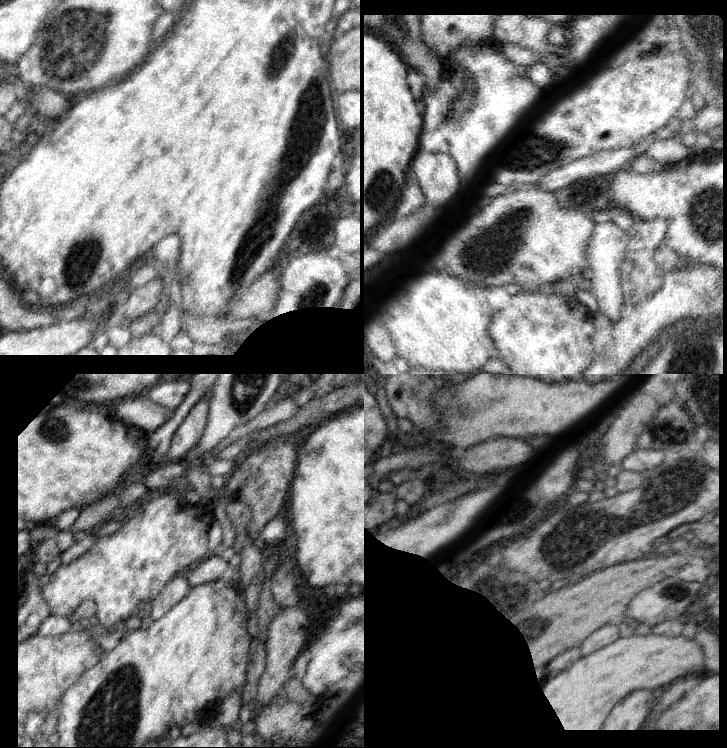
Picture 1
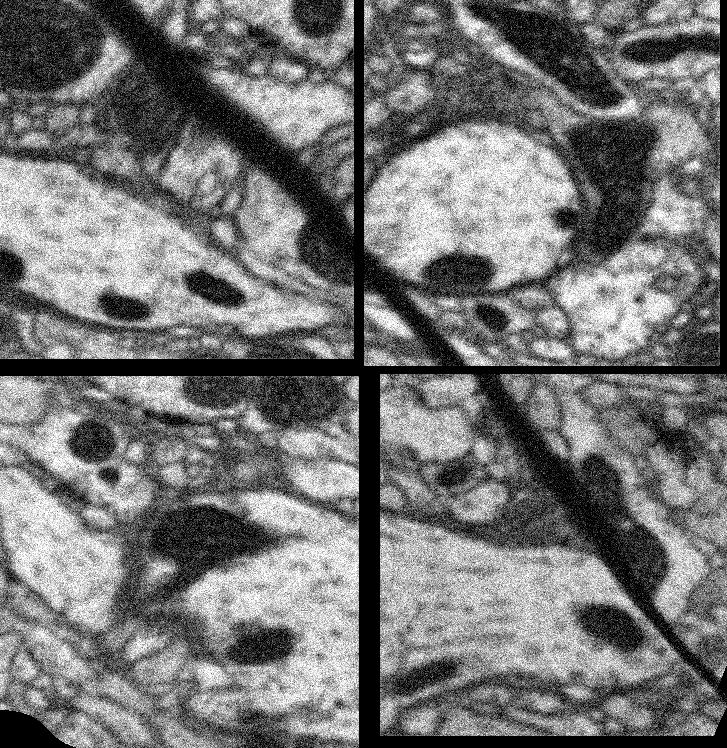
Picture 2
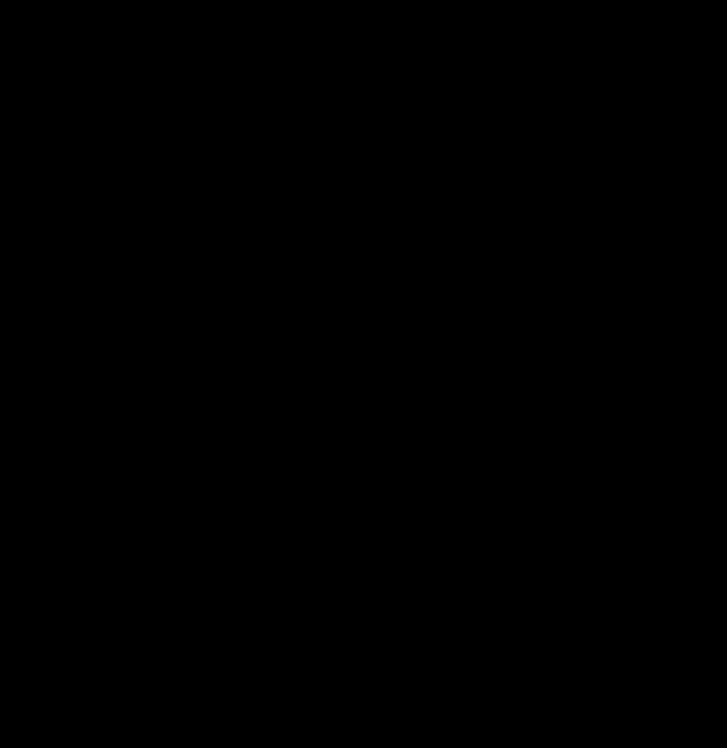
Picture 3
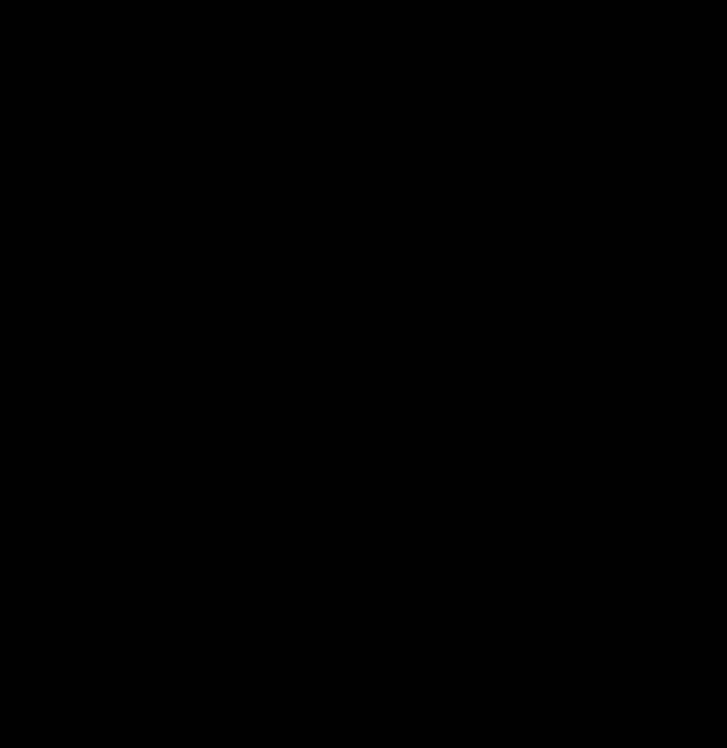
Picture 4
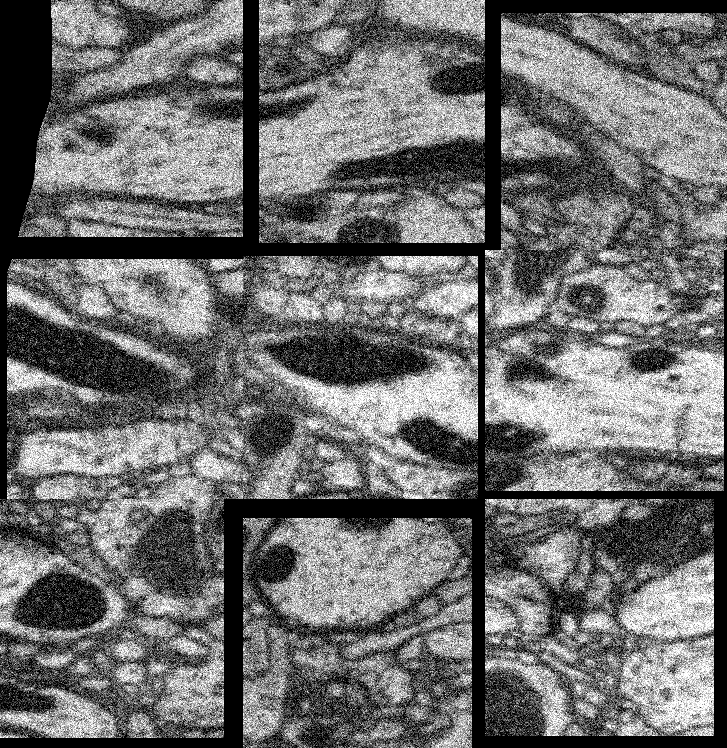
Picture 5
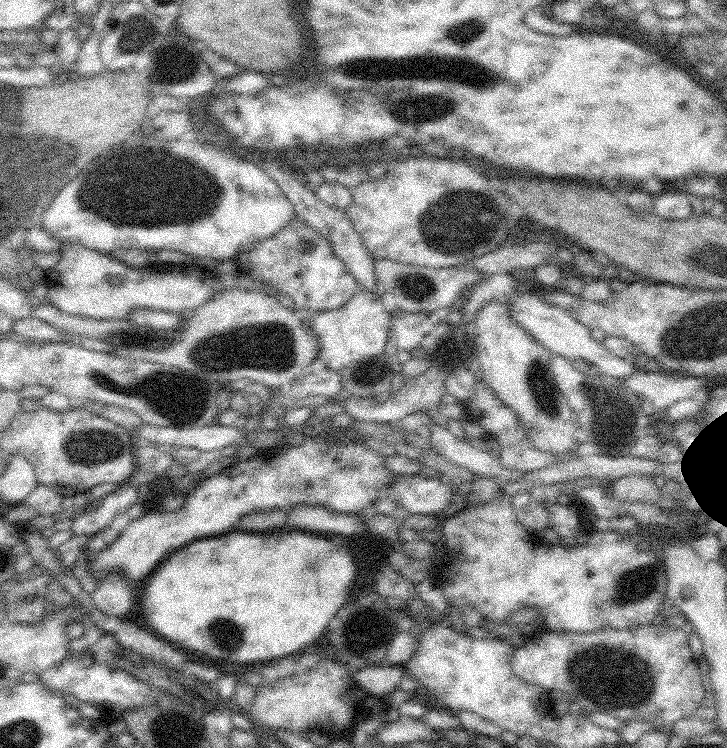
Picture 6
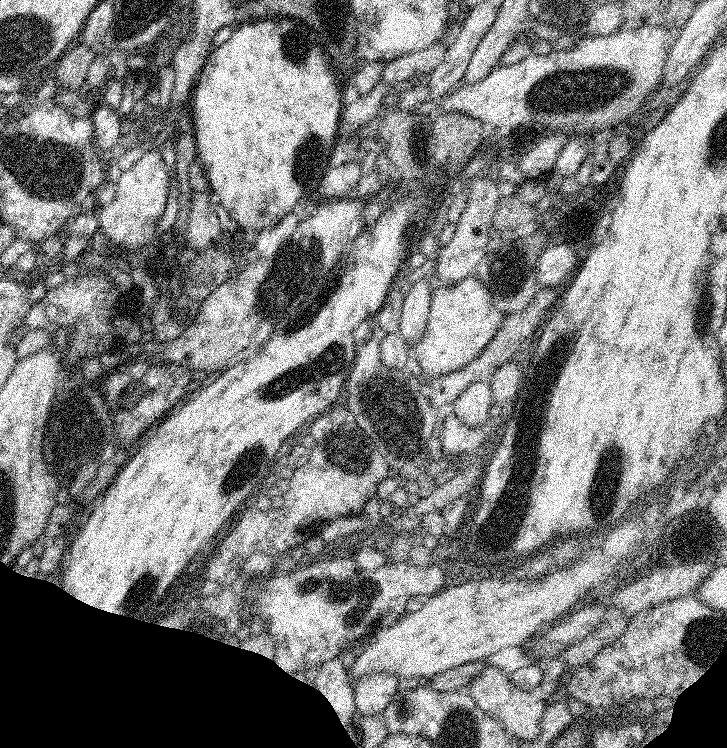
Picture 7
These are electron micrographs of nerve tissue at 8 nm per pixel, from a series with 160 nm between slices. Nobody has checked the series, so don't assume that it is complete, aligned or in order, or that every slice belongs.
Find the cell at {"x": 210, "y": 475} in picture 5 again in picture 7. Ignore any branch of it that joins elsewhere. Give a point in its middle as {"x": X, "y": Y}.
{"x": 422, "y": 62}

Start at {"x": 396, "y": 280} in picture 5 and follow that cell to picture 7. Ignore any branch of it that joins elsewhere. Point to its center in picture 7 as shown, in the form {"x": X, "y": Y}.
{"x": 456, "y": 260}

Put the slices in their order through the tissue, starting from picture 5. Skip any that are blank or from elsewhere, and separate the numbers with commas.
5, 7, 2, 1, 6

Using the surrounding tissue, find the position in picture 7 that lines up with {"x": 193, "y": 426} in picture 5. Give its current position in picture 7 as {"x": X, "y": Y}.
{"x": 472, "y": 50}

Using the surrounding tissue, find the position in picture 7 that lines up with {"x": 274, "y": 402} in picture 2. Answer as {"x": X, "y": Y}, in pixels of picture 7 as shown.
{"x": 386, "y": 427}

